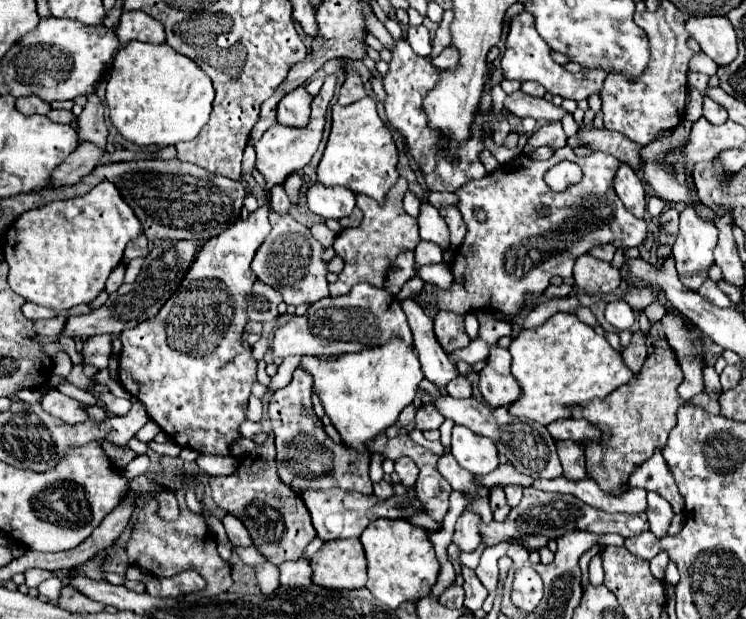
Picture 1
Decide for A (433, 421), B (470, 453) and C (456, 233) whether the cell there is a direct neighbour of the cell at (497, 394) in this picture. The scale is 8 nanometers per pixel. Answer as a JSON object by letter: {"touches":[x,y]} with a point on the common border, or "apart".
{"A":"apart","B":"apart","C":"apart"}

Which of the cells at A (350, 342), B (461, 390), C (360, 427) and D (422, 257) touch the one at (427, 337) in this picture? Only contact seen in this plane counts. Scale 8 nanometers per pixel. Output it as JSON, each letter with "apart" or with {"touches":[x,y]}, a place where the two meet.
{"A":{"touches":[407,322]},"B":{"touches":[451,381]},"C":{"touches":[419,360]},"D":"apart"}

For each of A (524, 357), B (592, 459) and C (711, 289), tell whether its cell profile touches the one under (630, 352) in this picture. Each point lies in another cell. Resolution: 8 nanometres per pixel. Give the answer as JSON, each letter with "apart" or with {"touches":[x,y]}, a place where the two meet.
{"A":{"touches":[627,365]},"B":{"touches":[642,364]},"C":"apart"}

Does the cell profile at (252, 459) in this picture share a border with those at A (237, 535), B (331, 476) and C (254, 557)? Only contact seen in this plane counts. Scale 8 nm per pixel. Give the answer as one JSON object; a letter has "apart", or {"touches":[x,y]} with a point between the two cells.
{"A":{"touches":[243,524]},"B":{"touches":[277,471]},"C":{"touches":[260,552]}}

